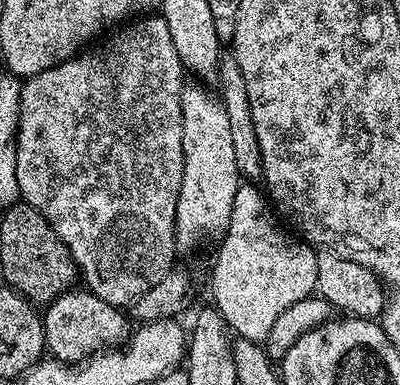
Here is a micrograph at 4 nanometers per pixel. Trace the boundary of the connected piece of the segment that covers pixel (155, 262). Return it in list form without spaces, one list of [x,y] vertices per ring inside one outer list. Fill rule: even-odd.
[[[141,16],[113,32],[110,38],[102,37],[96,44],[90,45],[73,58],[68,58],[66,62],[60,62],[58,66],[24,79],[21,111],[17,121],[17,189],[24,202],[35,207],[61,237],[63,244],[67,244],[71,256],[77,261],[77,269],[87,289],[95,296],[107,300],[107,304],[125,308],[136,298],[143,296],[147,288],[155,288],[155,284],[159,284],[159,280],[163,280],[163,276],[167,276],[167,272],[173,269],[173,257],[178,257],[179,254],[175,236],[175,204],[179,204],[179,184],[183,184],[183,67],[179,52],[175,52],[175,43],[171,41],[167,20],[159,16]]]

